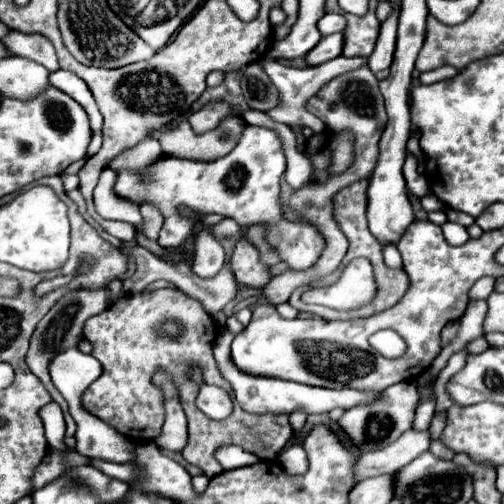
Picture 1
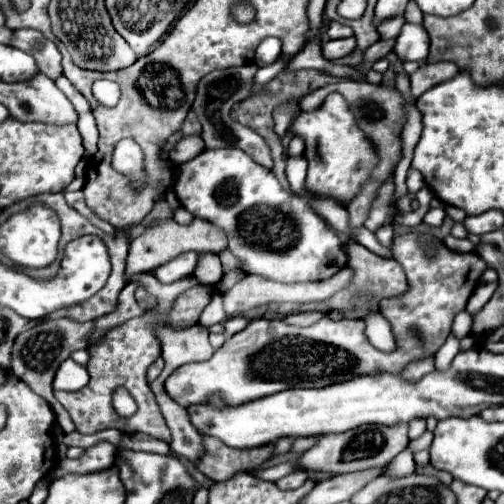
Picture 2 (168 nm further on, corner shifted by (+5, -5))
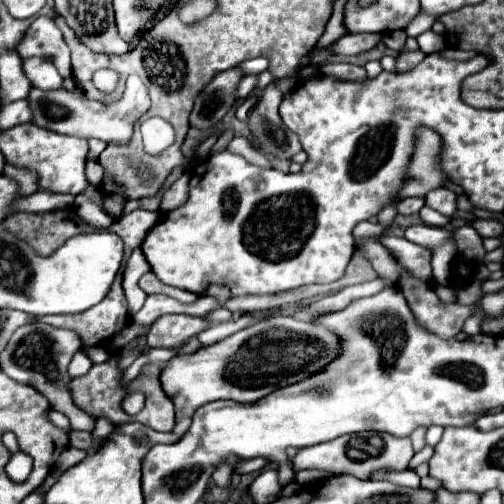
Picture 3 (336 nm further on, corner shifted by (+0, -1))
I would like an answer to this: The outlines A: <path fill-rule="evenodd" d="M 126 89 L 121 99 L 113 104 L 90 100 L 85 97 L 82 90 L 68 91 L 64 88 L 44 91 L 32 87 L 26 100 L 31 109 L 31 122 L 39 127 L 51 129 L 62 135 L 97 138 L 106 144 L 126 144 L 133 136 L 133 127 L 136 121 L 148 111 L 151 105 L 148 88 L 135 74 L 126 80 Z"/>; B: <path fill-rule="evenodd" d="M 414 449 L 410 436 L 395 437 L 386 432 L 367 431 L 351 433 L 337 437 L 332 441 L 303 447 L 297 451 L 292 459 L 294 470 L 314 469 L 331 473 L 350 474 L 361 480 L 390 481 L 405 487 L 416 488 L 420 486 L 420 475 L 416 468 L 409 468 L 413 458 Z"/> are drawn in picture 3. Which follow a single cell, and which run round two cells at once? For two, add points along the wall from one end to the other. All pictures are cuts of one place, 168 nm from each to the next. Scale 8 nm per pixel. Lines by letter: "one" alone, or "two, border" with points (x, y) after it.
A: one
B: two, border (408, 466), (402, 469), (377, 468), (369, 477)

